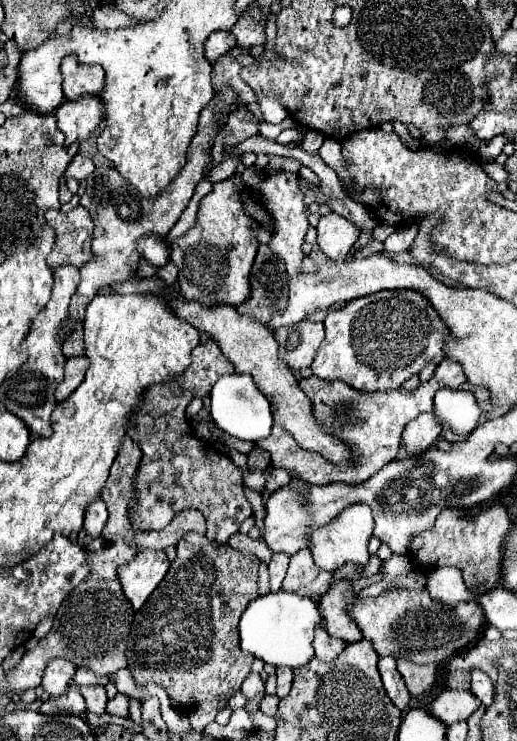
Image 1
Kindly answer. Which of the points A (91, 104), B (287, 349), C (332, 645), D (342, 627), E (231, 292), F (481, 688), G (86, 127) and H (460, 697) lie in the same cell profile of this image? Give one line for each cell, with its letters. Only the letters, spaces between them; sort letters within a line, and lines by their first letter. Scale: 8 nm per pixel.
A G
B
C
D
E
F
H

